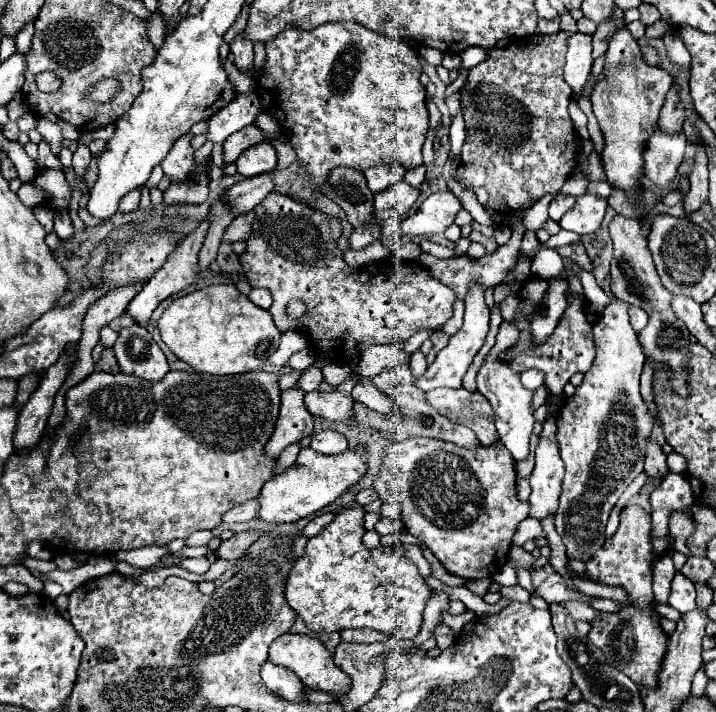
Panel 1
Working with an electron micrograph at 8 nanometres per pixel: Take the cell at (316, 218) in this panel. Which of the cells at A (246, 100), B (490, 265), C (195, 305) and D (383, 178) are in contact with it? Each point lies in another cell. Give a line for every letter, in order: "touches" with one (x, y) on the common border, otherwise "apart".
A: apart
B: touches (437, 279)
C: touches (274, 322)
D: apart

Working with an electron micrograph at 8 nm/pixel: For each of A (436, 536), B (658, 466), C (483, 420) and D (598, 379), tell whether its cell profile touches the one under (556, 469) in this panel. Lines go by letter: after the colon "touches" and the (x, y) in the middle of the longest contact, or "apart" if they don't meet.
A: touches (528, 508)
B: apart
C: apart
D: touches (561, 460)

